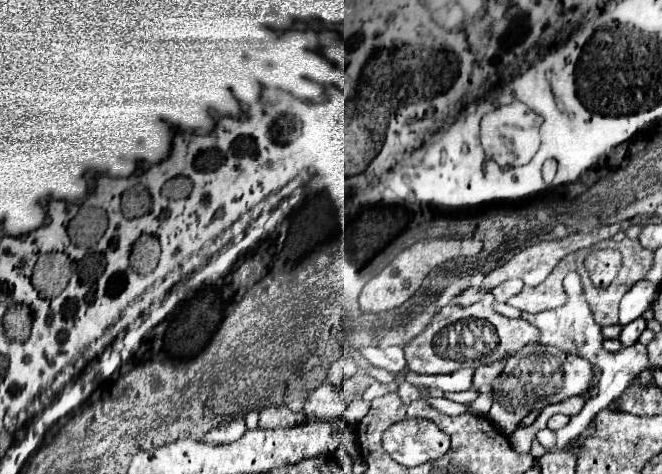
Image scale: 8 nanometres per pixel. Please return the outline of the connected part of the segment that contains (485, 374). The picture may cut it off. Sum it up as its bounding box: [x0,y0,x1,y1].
[474,357,506,391]

